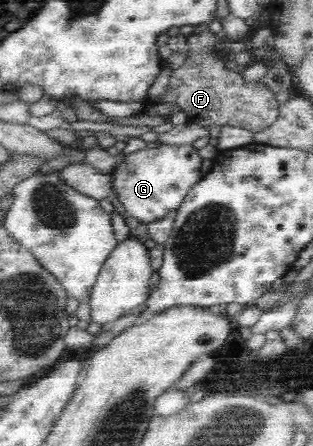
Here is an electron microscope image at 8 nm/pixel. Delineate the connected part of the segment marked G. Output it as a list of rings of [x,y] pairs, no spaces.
[[[160,145],[156,148],[142,149],[127,154],[123,162],[117,165],[112,174],[114,195],[118,198],[130,218],[136,218],[140,223],[150,224],[168,214],[174,213],[179,205],[184,202],[188,191],[201,179],[201,152],[191,146],[168,146]]]

